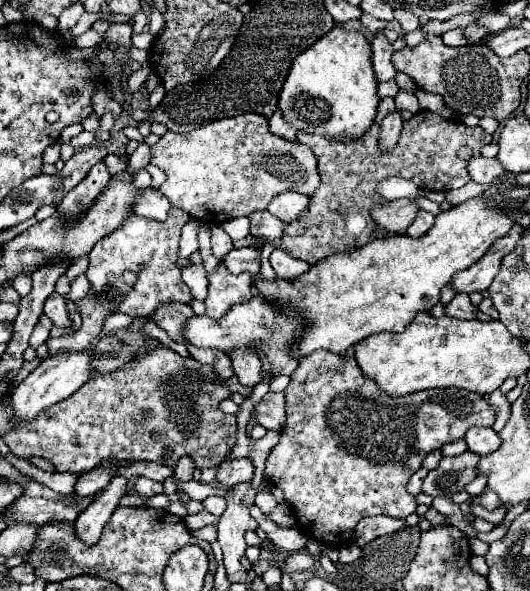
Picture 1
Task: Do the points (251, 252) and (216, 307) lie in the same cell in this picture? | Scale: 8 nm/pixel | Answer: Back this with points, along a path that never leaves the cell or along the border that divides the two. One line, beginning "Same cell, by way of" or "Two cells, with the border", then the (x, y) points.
Two cells, with the border (221, 264), (223, 264), (233, 275), (249, 272), (251, 273), (251, 275), (254, 275), (255, 277)

